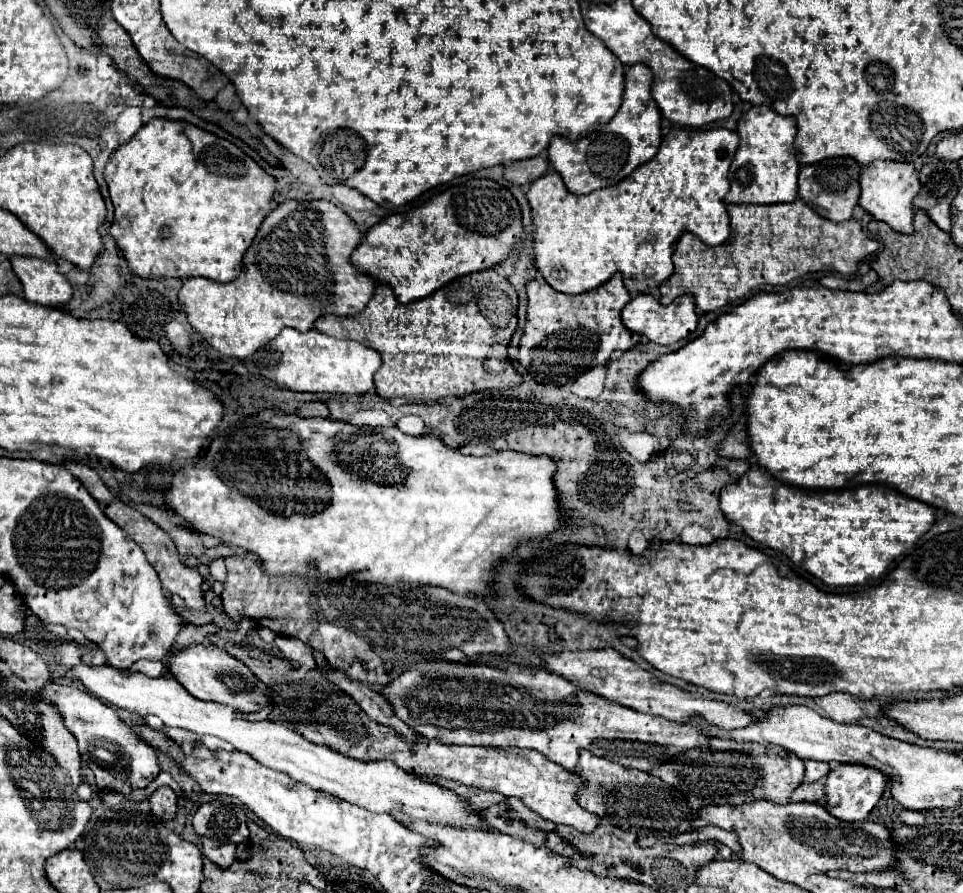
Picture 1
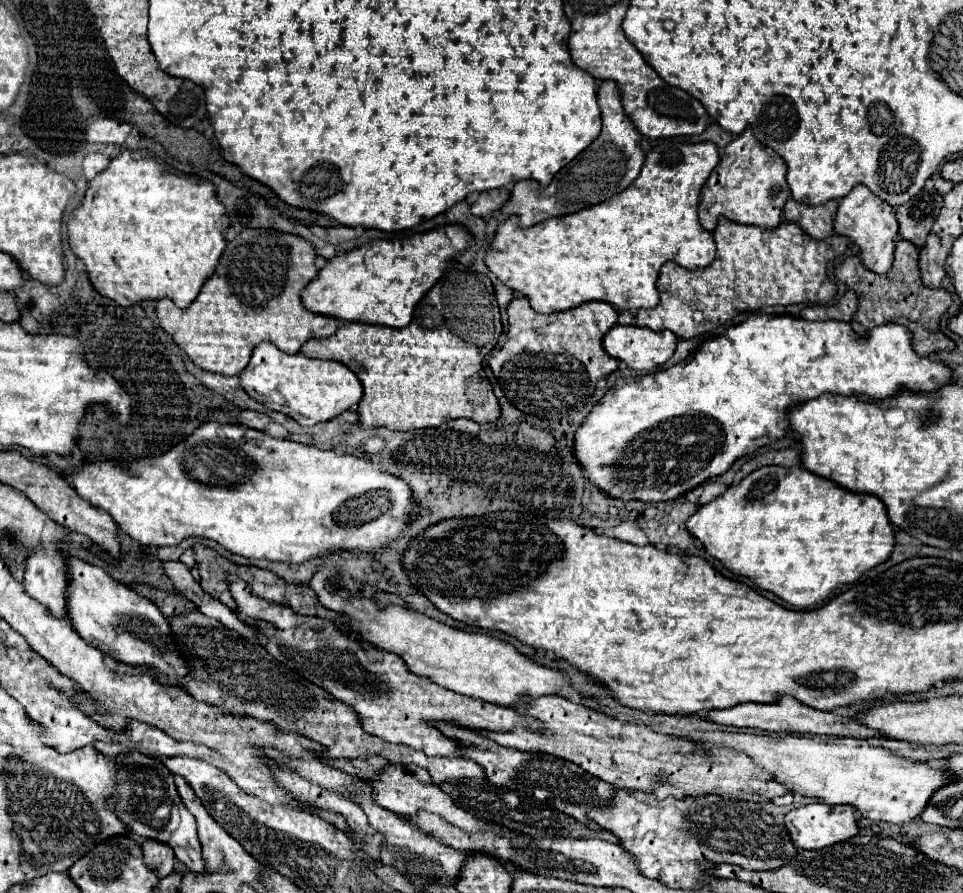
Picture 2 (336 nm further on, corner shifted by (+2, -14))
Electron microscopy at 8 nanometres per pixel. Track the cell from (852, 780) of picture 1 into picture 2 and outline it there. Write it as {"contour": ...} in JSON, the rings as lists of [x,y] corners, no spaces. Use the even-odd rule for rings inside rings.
{"contour":[[[813,802],[801,808],[791,810],[785,816],[785,826],[791,834],[791,840],[797,848],[825,848],[831,844],[837,844],[841,840],[849,840],[849,836],[859,834],[855,808],[849,808],[849,804],[825,804],[825,802]]]}

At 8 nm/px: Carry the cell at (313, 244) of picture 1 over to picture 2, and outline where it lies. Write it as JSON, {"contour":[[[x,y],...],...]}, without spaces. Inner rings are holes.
{"contour":[[[245,228],[237,238],[233,238],[227,244],[225,252],[221,254],[219,266],[215,268],[215,274],[205,282],[197,300],[189,308],[179,310],[173,304],[173,300],[163,298],[155,306],[157,318],[161,326],[179,344],[179,348],[191,358],[191,362],[195,362],[195,366],[209,372],[219,372],[223,376],[241,374],[243,368],[249,364],[253,348],[265,340],[273,342],[277,348],[285,350],[287,354],[297,354],[307,340],[333,336],[333,332],[337,332],[339,328],[337,318],[309,312],[301,302],[301,292],[319,274],[319,268],[315,266],[315,258],[317,258],[315,246],[297,234],[263,230],[263,228],[261,230]]]}

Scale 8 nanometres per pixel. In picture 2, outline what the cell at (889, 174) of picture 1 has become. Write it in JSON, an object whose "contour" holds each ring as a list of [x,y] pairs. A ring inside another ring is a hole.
{"contour":[[[853,186],[853,190],[841,198],[839,210],[835,216],[835,232],[849,236],[859,248],[863,264],[879,274],[885,274],[893,264],[893,252],[895,252],[895,240],[899,234],[899,224],[893,212],[891,204],[885,204],[879,200],[879,196],[873,196],[869,188],[865,186]]]}

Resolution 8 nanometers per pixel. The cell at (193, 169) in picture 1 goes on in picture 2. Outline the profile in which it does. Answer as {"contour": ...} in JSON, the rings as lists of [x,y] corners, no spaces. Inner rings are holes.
{"contour":[[[123,150],[121,154],[117,154],[111,164],[99,172],[93,182],[89,182],[89,188],[85,192],[85,200],[83,204],[73,212],[73,220],[69,220],[67,224],[67,230],[69,230],[69,244],[71,244],[71,250],[85,262],[87,266],[87,274],[89,274],[89,280],[93,284],[93,288],[105,296],[105,298],[111,298],[111,300],[129,300],[129,302],[143,302],[143,300],[159,300],[159,298],[171,298],[177,308],[187,308],[195,298],[197,298],[197,292],[201,292],[201,284],[205,284],[205,280],[213,274],[213,268],[217,266],[217,260],[221,258],[221,252],[225,250],[225,230],[231,226],[231,220],[229,220],[229,214],[227,214],[227,208],[225,204],[217,198],[217,188],[213,182],[201,178],[201,176],[193,176],[193,174],[173,174],[173,172],[167,172],[161,168],[161,164],[151,158],[151,156],[141,156],[141,150]]]}

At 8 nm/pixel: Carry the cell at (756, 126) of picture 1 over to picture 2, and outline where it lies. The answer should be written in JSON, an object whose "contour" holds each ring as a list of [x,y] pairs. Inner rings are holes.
{"contour":[[[745,130],[725,146],[721,162],[705,182],[705,188],[701,190],[699,220],[709,232],[713,232],[719,216],[725,216],[739,224],[773,230],[781,224],[781,214],[787,198],[787,164],[781,160],[781,156],[769,154],[755,140],[753,132]]]}

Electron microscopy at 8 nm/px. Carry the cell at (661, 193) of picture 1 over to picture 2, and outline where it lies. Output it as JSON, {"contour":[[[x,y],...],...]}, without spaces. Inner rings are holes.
{"contour":[[[663,140],[647,154],[637,180],[607,202],[545,220],[531,228],[521,228],[519,216],[509,216],[499,224],[493,248],[485,256],[485,264],[505,286],[527,296],[531,308],[541,314],[563,312],[589,300],[609,302],[617,310],[653,308],[659,302],[657,276],[667,260],[675,260],[693,270],[709,266],[717,256],[715,240],[711,232],[701,226],[697,208],[701,188],[709,178],[709,172],[719,164],[719,158],[719,150],[713,142],[681,144],[679,140]]]}

